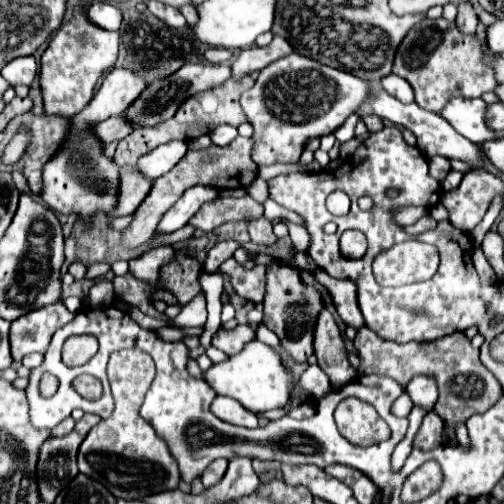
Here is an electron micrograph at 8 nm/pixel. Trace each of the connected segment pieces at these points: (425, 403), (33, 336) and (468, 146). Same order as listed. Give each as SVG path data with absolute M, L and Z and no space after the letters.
M416 376L406 386L406 392L409 394L412 402L424 410L432 410L438 398L436 382L430 376Z
M56 302L52 306L44 306L42 310L32 310L30 314L24 314L18 320L14 320L10 328L12 364L18 368L20 360L26 354L32 352L44 354L50 346L52 334L72 318L74 314L68 312L62 302Z
M370 84L370 98L360 104L360 108L356 110L356 114L358 114L358 116L370 116L370 114L374 114L374 116L384 118L384 120L390 120L390 122L394 122L394 124L398 124L398 126L402 126L402 128L408 128L410 132L416 134L416 138L418 138L418 148L420 148L428 158L440 154L440 156L446 156L446 158L464 160L464 162L468 162L468 164L474 166L474 168L482 168L480 150L478 150L476 144L468 142L466 138L460 138L460 134L456 134L456 130L452 130L452 126L448 126L448 122L444 122L438 114L428 112L428 110L422 110L420 106L416 106L416 102L412 102L412 104L402 104L400 100L392 98L390 94L386 94L386 92L382 90L382 86L378 86L378 84Z

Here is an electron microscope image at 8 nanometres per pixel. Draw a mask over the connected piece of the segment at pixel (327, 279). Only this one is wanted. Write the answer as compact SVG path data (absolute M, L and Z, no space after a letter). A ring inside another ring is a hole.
M314 270L312 276L318 284L322 284L330 292L336 312L344 320L344 324L352 326L356 330L362 328L364 318L362 318L362 312L356 302L356 284L350 280L336 280L336 278L328 276L324 270Z

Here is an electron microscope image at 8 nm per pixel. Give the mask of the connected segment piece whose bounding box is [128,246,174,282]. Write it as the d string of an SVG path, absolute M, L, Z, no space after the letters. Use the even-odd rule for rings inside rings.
M162 246L160 252L146 252L144 256L138 256L138 258L130 258L128 264L130 264L130 272L140 278L140 280L156 280L160 268L164 264L168 264L168 260L172 260L174 256L174 248L172 246Z

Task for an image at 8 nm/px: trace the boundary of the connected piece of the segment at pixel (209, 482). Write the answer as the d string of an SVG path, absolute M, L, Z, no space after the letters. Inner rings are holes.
M224 458L214 460L214 462L204 470L204 474L202 474L202 484L204 484L206 488L216 486L216 484L222 480L226 468L228 468L228 460L224 460Z

